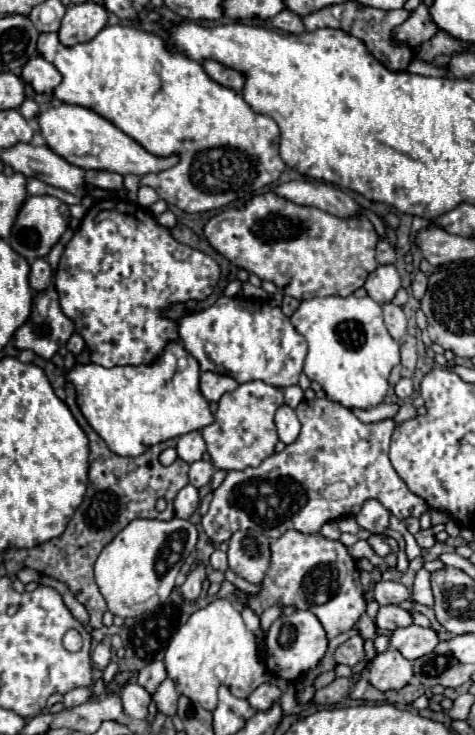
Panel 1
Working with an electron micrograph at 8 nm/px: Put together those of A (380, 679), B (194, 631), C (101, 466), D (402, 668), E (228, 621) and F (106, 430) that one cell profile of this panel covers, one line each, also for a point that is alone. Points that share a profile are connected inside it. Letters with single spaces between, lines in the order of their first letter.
A D
B E
C
F

